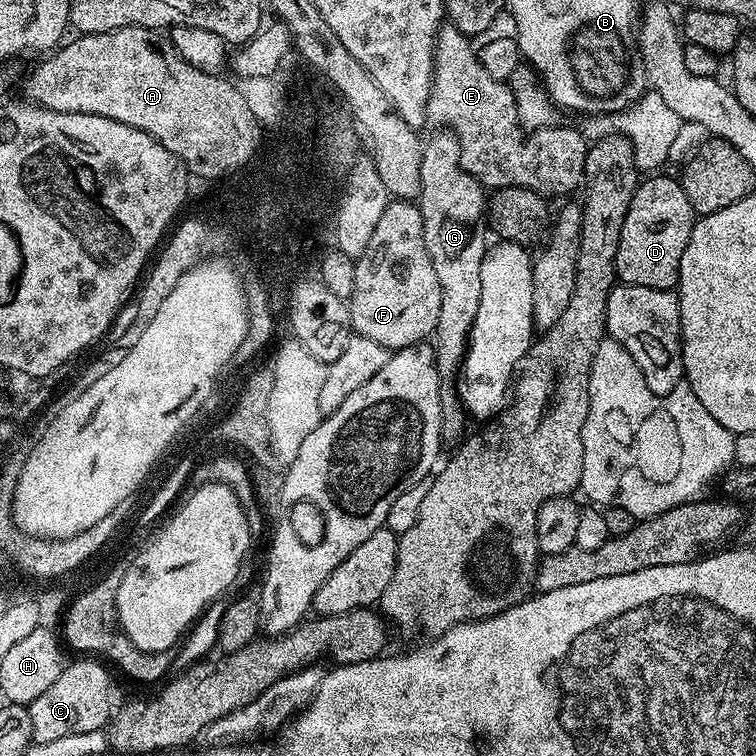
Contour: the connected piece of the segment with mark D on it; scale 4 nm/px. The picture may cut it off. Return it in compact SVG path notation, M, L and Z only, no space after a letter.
M652 174L647 178L649 180L641 179L636 186L636 193L630 202L630 210L626 210L626 218L622 222L622 236L618 238L618 254L616 255L616 278L619 283L633 284L634 286L650 286L658 290L672 290L680 283L680 263L682 262L682 254L686 250L686 246L690 242L690 234L692 228L698 219L696 212L690 206L690 198L686 198L684 193L683 183L679 179L676 180L672 176L658 176L660 174Z

